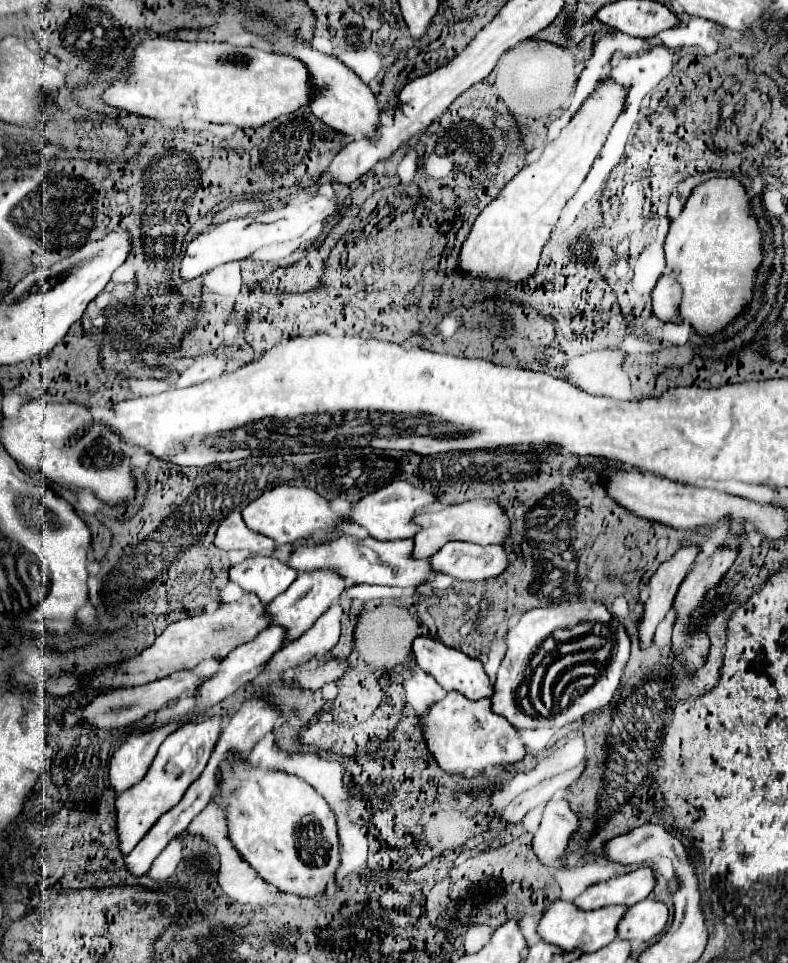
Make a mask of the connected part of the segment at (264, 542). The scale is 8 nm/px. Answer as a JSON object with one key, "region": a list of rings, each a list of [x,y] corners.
{"region":[[[231,511],[219,525],[217,535],[215,535],[215,545],[223,551],[249,551],[253,555],[271,555],[275,549],[275,541],[251,531],[239,511]]]}

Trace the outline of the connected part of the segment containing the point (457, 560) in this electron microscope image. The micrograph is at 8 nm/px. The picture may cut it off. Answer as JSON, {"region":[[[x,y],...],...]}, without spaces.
{"region":[[[451,541],[431,557],[431,565],[435,565],[435,571],[461,581],[485,581],[499,577],[509,567],[509,561],[501,545],[483,547]]]}

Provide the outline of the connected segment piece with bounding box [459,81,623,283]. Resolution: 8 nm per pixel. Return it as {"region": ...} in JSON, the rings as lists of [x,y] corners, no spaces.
{"region":[[[609,81],[595,91],[557,139],[529,165],[525,165],[477,217],[467,241],[461,247],[459,265],[473,277],[509,279],[513,283],[531,277],[537,269],[541,251],[551,237],[555,223],[567,201],[575,195],[599,155],[613,123],[623,113],[623,85]]]}

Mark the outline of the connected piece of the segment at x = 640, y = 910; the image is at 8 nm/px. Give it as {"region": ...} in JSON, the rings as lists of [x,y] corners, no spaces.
{"region":[[[643,899],[629,907],[623,921],[619,923],[619,937],[629,941],[653,941],[667,925],[667,905],[657,899]]]}

